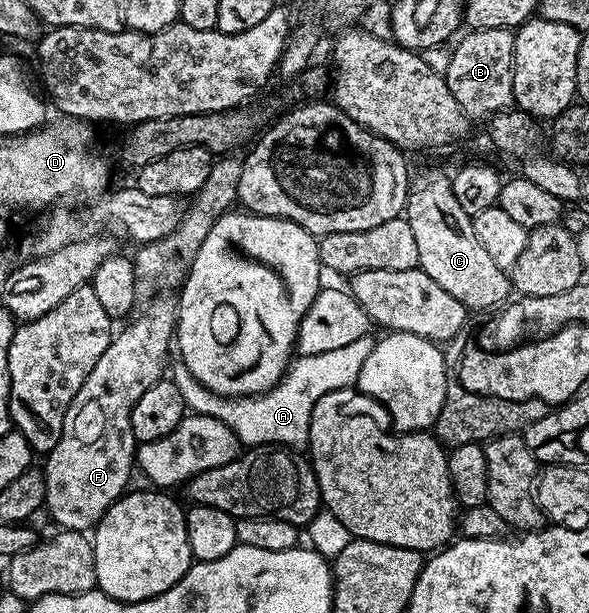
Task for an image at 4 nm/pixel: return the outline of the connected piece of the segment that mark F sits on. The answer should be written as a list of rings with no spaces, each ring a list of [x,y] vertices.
[[[162,291],[145,302],[146,310],[131,325],[115,332],[108,343],[108,351],[100,355],[92,375],[84,379],[84,387],[72,399],[68,415],[64,415],[64,431],[60,443],[45,454],[44,472],[46,475],[45,512],[50,512],[52,520],[59,530],[71,529],[77,533],[93,530],[110,506],[127,492],[126,484],[130,481],[130,472],[136,469],[136,442],[132,431],[132,407],[136,399],[152,387],[152,383],[163,380],[162,368],[166,365],[166,356],[172,353],[172,342],[176,337],[178,323],[178,299],[173,292]]]

